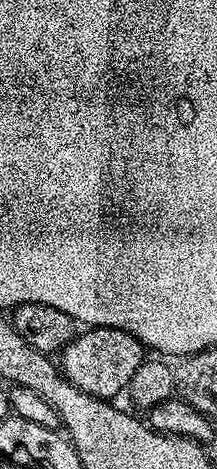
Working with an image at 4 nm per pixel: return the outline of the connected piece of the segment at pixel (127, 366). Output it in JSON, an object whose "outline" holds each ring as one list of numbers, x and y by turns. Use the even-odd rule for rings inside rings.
{"outline":[[93,326,77,333,72,343,59,355,58,365,64,377,80,388,82,392,95,398,112,400,115,399,115,394,123,395,127,391,134,372,138,372,138,368,145,360,145,346,134,336,130,336,130,332,122,332,118,328,110,328,109,326]]}

